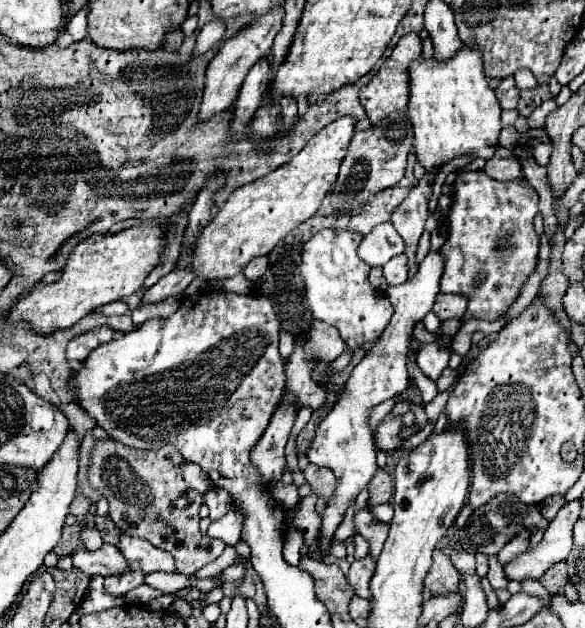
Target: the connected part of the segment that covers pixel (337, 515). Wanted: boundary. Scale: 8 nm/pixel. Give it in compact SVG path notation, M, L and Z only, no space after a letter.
M430 250L424 262L418 266L418 274L404 282L402 286L390 286L386 295L394 304L396 312L390 318L386 330L382 332L380 340L366 352L362 362L352 370L350 378L346 380L342 392L338 394L338 400L334 408L326 414L326 418L320 422L312 446L308 450L310 464L330 468L336 476L336 490L330 498L324 514L322 514L322 526L318 530L316 544L310 546L310 552L320 552L322 556L330 554L330 546L334 542L334 532L340 526L348 506L356 496L368 486L372 476L378 470L376 464L376 444L372 438L372 428L368 424L370 412L376 404L394 398L396 394L402 394L410 380L406 372L406 358L410 348L410 336L416 322L420 322L434 306L438 296L438 282L442 278L442 254L438 250Z

